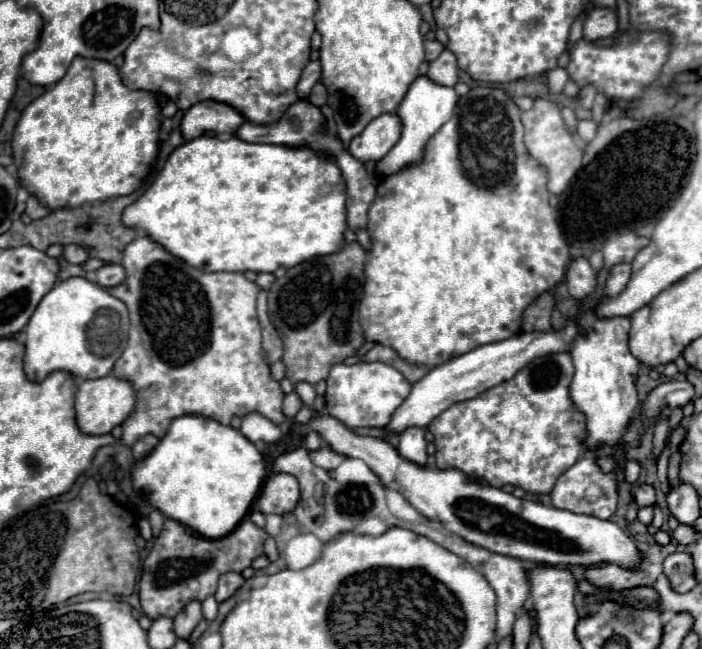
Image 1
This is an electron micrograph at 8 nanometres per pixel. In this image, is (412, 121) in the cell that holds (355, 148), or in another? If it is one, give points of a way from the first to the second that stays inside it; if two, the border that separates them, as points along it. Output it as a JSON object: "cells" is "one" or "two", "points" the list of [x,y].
{"cells":"two","points":[[378,162],[391,151],[391,148],[397,144],[401,137],[403,125],[401,118],[396,113]]}

